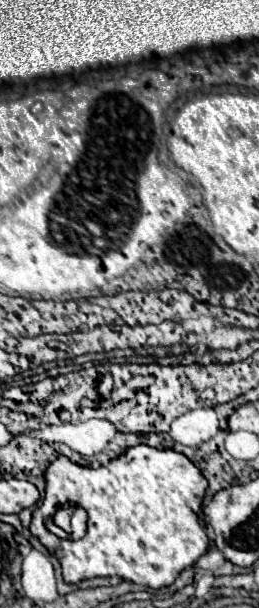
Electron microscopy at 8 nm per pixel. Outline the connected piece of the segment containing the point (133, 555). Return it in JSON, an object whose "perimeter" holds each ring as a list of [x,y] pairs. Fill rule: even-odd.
{"perimeter":[[[137,445],[113,459],[107,467],[91,469],[71,463],[67,457],[57,457],[45,471],[45,497],[33,511],[29,531],[47,547],[47,551],[61,563],[65,583],[79,583],[93,577],[121,577],[151,589],[167,587],[175,577],[191,567],[209,545],[209,537],[199,523],[201,501],[207,491],[207,481],[201,471],[181,453],[173,449],[153,449]],[[63,505],[83,507],[87,511],[87,533],[83,539],[61,539],[45,527],[45,519]]]}

